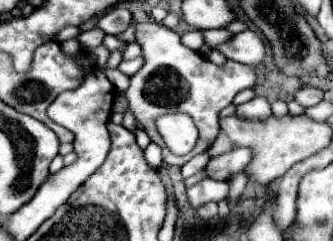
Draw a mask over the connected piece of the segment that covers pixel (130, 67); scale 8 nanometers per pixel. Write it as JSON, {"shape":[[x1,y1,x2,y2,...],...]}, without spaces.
{"shape":[[139,55,139,57,131,59,131,61,121,61,119,71,127,73,127,75,135,75,135,73,137,73,141,67,143,67,143,55]]}

